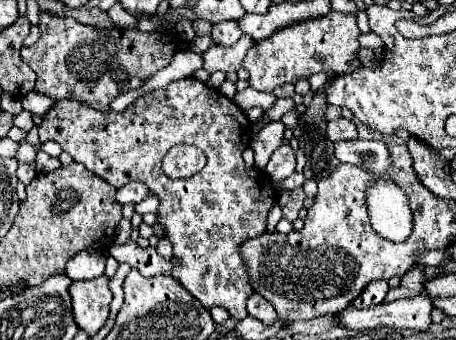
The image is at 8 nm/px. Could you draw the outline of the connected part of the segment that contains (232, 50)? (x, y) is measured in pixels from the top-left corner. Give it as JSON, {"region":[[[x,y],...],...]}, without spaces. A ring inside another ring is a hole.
{"region":[[[242,36],[234,46],[210,46],[202,58],[204,58],[204,70],[208,74],[212,72],[236,72],[240,66],[242,66],[242,60],[248,52],[248,48],[254,46],[254,40],[250,36]]]}

